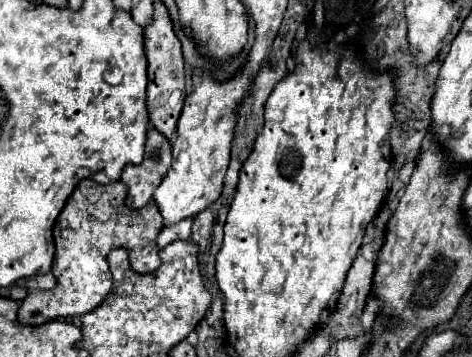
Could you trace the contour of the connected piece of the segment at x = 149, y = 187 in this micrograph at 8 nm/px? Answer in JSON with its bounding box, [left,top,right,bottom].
[121,128,171,208]

